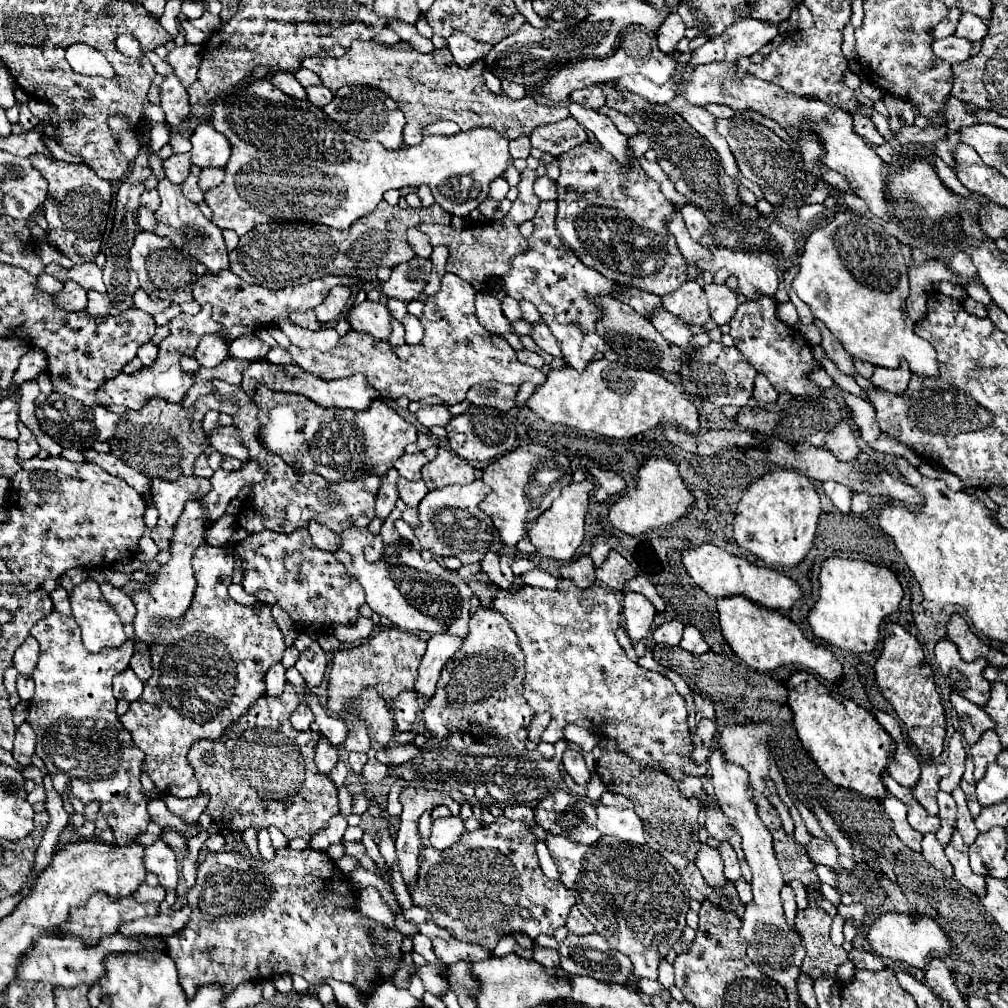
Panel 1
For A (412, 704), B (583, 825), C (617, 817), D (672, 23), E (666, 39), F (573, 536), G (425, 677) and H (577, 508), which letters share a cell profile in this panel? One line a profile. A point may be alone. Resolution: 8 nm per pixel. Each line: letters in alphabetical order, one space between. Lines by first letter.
A
B
C
D E
F H
G

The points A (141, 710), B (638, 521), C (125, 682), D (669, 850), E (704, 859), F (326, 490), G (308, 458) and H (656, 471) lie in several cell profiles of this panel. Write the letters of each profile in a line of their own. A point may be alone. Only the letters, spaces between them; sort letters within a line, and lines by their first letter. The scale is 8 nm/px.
A
B H
C
D
E
F
G

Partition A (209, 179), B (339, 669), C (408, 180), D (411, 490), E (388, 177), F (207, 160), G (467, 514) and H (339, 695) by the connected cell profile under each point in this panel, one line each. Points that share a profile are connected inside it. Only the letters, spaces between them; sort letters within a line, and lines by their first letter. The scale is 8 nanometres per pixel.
A
B H
C E
D
F
G

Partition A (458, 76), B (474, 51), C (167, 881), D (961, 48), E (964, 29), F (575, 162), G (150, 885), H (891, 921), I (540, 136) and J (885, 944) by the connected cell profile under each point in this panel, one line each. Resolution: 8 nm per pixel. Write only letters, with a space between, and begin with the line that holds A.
A
B
C
D
E
F
G
H J
I

